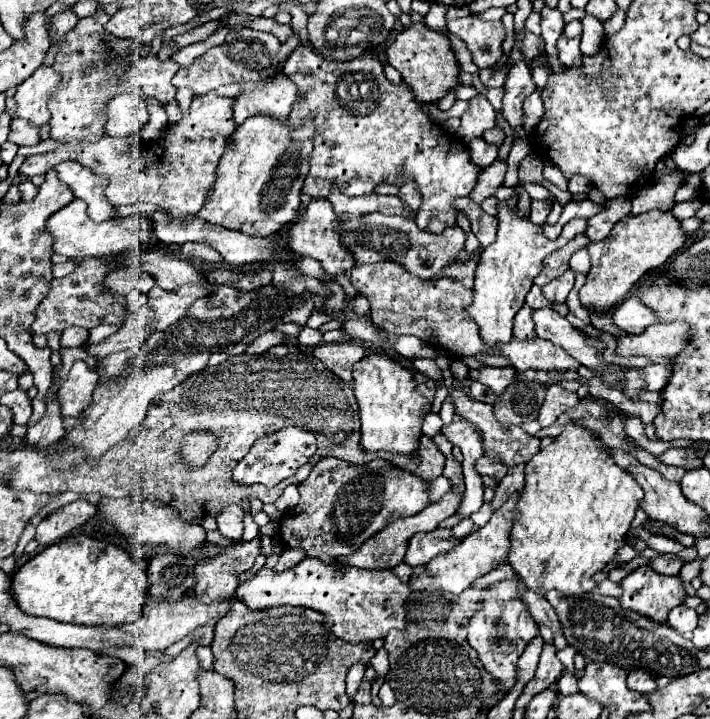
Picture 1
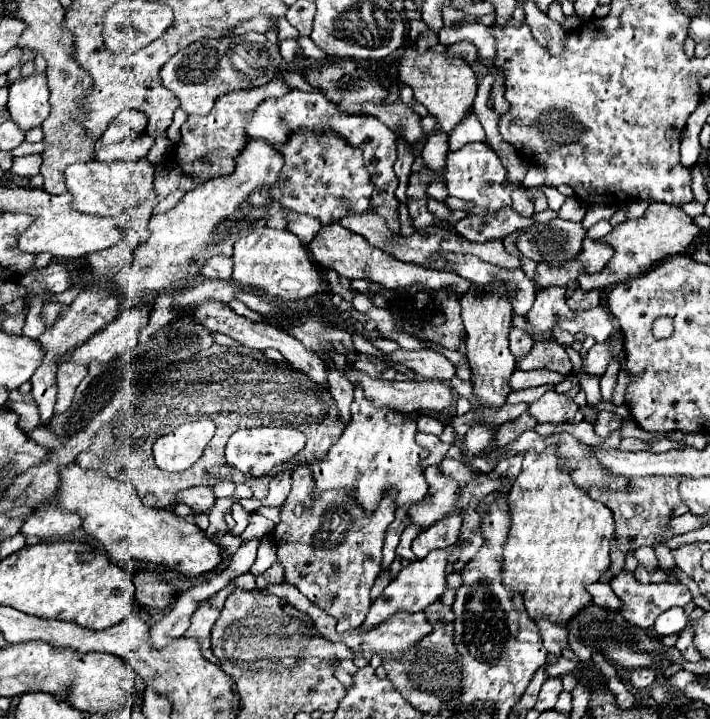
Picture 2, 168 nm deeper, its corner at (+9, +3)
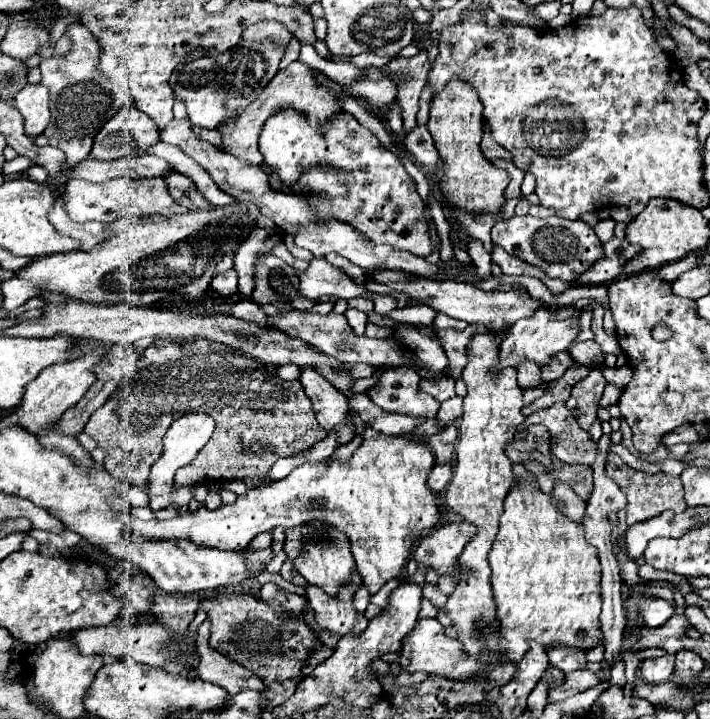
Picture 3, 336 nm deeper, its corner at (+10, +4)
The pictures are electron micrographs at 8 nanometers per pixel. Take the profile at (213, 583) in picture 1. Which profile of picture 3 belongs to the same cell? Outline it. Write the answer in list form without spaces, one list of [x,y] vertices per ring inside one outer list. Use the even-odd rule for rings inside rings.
[[[203,622],[197,630],[195,648],[197,648],[199,658],[201,658],[197,674],[201,680],[213,682],[213,684],[225,688],[229,694],[237,694],[243,688],[243,680],[251,678],[253,674],[239,664],[231,664],[229,658],[225,658],[217,650],[213,650],[207,642],[209,630],[211,630],[209,622]]]

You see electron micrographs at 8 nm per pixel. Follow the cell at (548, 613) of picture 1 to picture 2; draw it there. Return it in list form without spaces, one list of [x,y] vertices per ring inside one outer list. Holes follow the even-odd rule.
[[[538,617],[536,625],[538,625],[538,629],[540,629],[540,635],[542,635],[542,641],[544,641],[546,651],[550,651],[550,653],[560,653],[562,647],[566,645],[566,641],[568,641],[566,629],[562,629],[560,625],[554,625],[554,623],[546,621],[546,617]]]

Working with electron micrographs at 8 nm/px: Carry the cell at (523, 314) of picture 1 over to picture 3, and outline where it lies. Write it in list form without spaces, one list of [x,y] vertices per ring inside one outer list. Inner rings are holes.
[[[523,360],[521,368],[517,370],[517,382],[523,390],[529,390],[529,388],[535,388],[539,384],[543,384],[541,380],[541,368],[537,368],[535,364]]]

